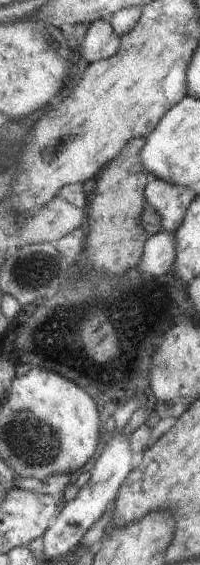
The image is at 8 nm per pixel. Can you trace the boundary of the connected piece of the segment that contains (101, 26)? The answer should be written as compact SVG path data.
M111 19L97 20L89 26L83 44L82 54L89 64L117 55L123 47L121 33L115 31Z

